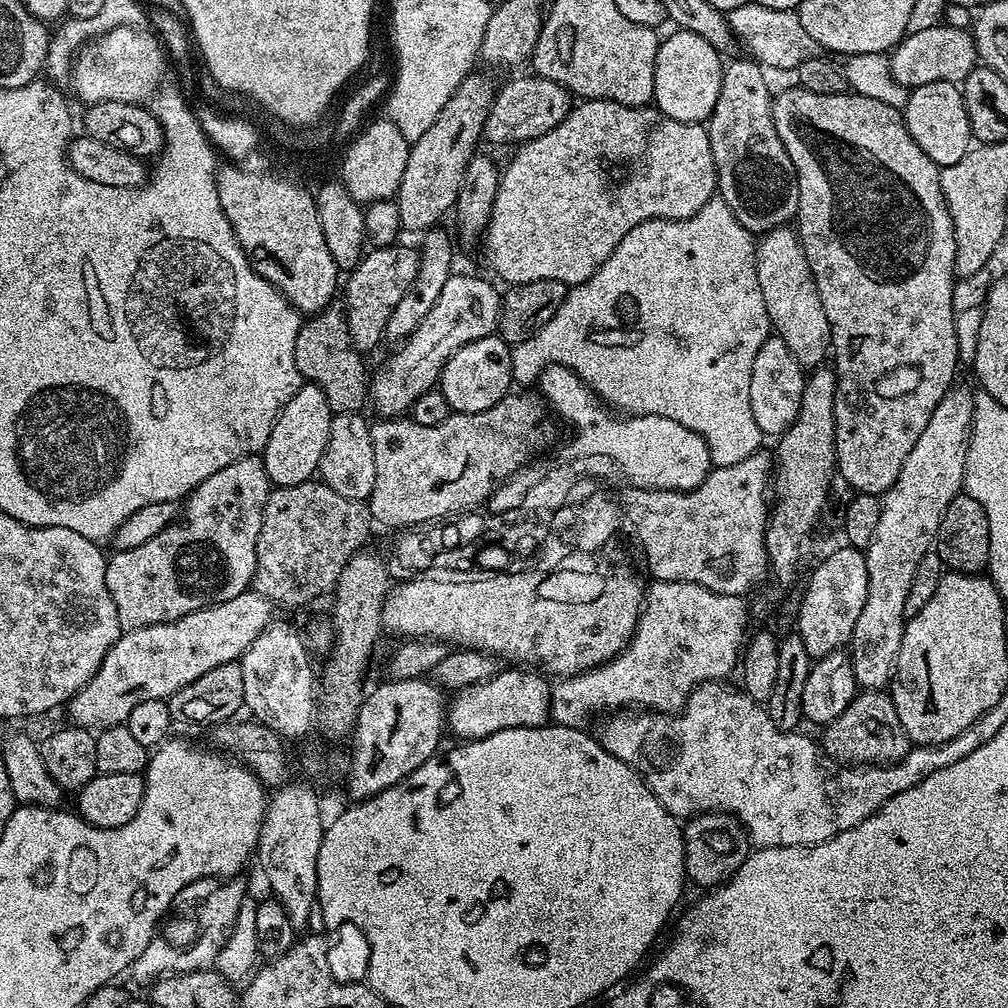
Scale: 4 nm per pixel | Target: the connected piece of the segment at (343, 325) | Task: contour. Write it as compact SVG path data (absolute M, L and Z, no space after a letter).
M329 306L318 313L309 315L298 330L298 338L294 342L294 362L298 366L301 377L307 383L316 384L326 394L326 402L330 402L332 413L351 412L363 413L369 403L368 385L370 383L370 368L364 365L365 357L352 345L348 323L344 317L343 307Z

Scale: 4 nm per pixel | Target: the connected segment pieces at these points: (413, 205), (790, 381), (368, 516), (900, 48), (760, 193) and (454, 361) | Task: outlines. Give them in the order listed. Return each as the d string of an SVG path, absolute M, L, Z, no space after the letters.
M469 74L462 81L458 90L454 90L450 102L446 102L446 106L442 108L442 114L438 114L438 122L434 122L434 126L430 126L430 130L426 130L426 134L422 134L422 138L415 140L408 149L406 171L402 173L402 186L397 190L394 197L398 206L398 214L402 217L402 229L405 233L417 232L417 234L423 234L429 231L433 226L441 223L440 219L447 212L449 215L456 207L458 190L462 186L466 166L470 162L470 158L477 155L476 143L481 143L486 118L490 114L490 106L496 97L497 85L492 84L491 78L476 75Z
M775 334L769 335L754 357L754 370L750 370L750 410L754 410L754 422L765 437L783 436L786 429L798 418L802 406L802 390L806 379L805 369L790 354L790 346Z
M313 478L298 486L273 487L268 493L266 510L262 514L262 530L258 534L258 550L251 591L262 594L273 605L285 604L288 608L296 608L299 604L308 604L319 596L324 596L335 589L338 574L342 574L342 566L350 562L355 552L361 551L374 529L372 512L363 500L342 498L330 486Z
M943 22L929 28L909 31L888 56L892 77L909 90L930 82L950 82L959 85L978 66L976 43L971 31L955 28Z
M751 58L736 60L724 69L722 90L718 90L718 102L711 116L706 121L710 150L714 154L716 167L716 186L719 199L730 206L734 218L742 222L747 232L763 234L789 223L788 219L796 216L798 206L798 182L796 171L790 162L790 154L786 154L786 146L782 146L782 138L778 138L778 130L772 124L773 89L768 89L765 69Z
M493 334L459 348L446 362L438 387L446 394L446 402L450 402L453 412L474 414L490 410L490 406L509 395L511 388L508 387L513 384L512 348L499 334Z

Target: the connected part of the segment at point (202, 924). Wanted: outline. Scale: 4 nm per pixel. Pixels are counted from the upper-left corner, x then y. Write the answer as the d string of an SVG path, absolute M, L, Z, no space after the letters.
M224 878L219 882L209 883L208 886L208 893L201 900L194 901L185 910L184 916L173 915L157 931L150 946L146 946L146 950L142 950L140 957L132 964L130 976L136 980L155 982L165 976L182 972L203 972L215 965L222 946L226 946L234 930L234 922L238 918L242 902L246 899L246 892L240 878Z

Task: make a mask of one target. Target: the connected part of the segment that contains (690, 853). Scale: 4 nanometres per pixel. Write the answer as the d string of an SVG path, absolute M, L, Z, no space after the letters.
M701 812L683 825L684 870L689 881L712 890L728 880L742 866L750 851L748 833L743 824L727 812Z

